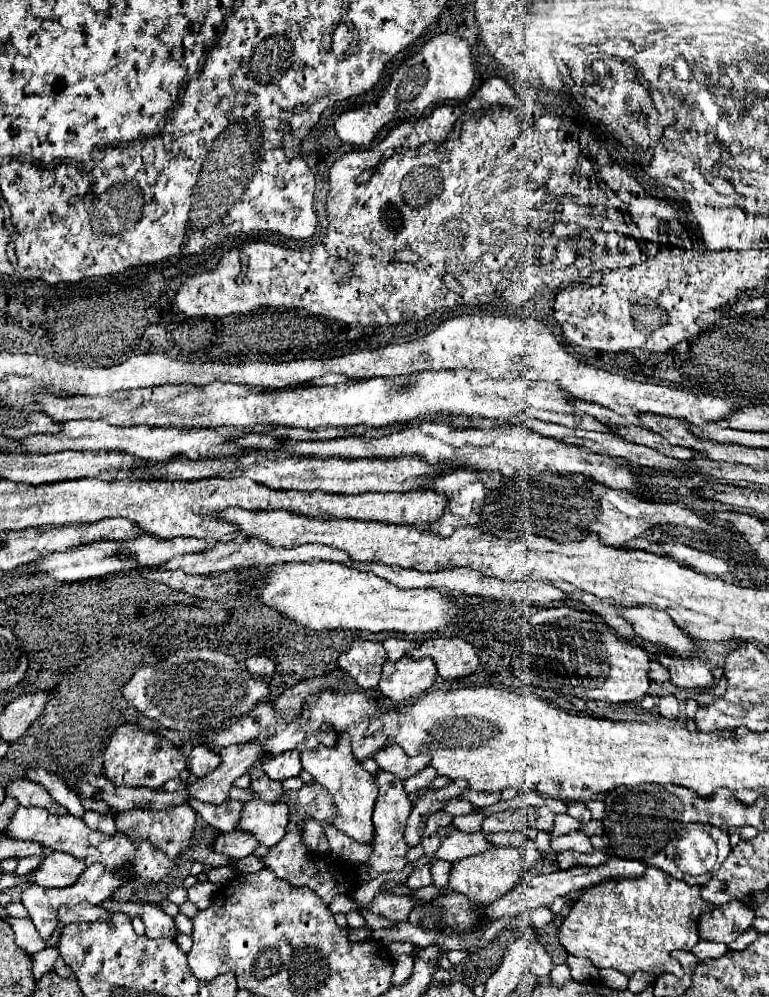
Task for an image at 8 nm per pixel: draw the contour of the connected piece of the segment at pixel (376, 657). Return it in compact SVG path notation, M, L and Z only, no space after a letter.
M357 639L351 643L351 649L339 655L337 665L347 675L351 675L359 687L365 691L375 689L381 677L381 667L385 663L385 649L381 643Z

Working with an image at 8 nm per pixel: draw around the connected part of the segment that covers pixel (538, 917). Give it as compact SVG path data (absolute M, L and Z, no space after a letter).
M539 907L539 909L531 909L531 911L525 911L529 917L531 917L531 923L535 927L543 927L545 923L549 923L553 919L553 913L547 909L547 907Z

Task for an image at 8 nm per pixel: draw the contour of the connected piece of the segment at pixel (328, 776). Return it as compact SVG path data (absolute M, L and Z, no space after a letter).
M343 735L341 741L331 749L325 745L319 745L311 751L301 753L301 763L303 763L303 769L307 773L311 773L311 777L321 787L325 787L329 791L329 795L333 797L333 803L337 809L337 813L331 819L333 827L339 829L341 833L353 837L359 843L367 843L367 845L373 843L371 813L373 813L373 805L377 799L377 783L375 783L375 777L353 759L349 737Z

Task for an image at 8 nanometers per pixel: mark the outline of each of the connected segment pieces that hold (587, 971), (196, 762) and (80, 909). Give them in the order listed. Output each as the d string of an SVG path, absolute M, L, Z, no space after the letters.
M569 955L565 963L571 969L571 975L575 981L591 981L591 979L597 979L597 975L599 975L599 969L593 963L589 963L587 959Z
M195 747L191 751L191 759L189 759L189 771L195 777L205 777L209 771L213 771L219 765L221 757L219 753L207 749L207 747Z
M79 903L75 907L61 907L57 919L61 923L93 923L111 917L111 911L105 911L101 905L91 905L91 903Z

